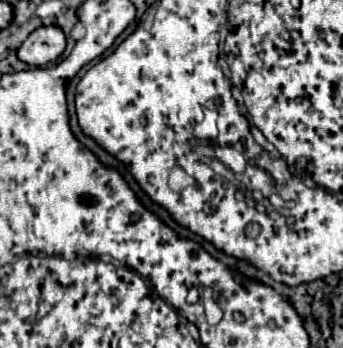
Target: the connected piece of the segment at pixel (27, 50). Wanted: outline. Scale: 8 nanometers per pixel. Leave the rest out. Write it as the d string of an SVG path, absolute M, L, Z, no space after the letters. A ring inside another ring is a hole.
M40 26L16 48L20 62L28 66L46 66L54 62L66 48L66 34L60 26Z

